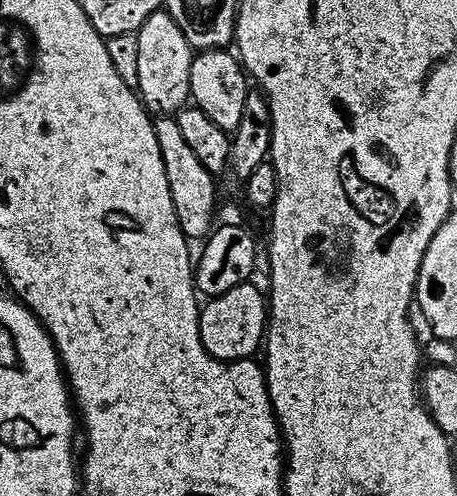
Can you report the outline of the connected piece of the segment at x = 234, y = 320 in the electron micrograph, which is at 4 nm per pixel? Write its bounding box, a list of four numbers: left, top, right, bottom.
[200,281,269,361]

